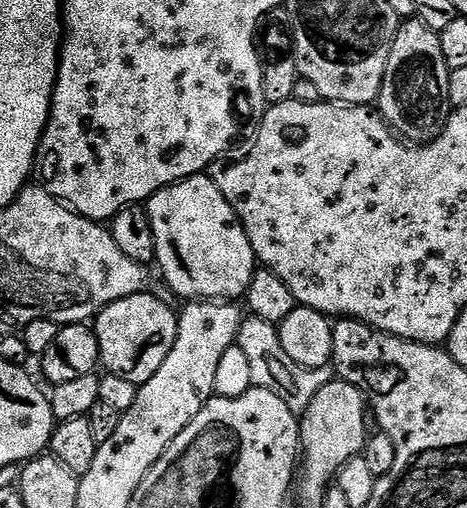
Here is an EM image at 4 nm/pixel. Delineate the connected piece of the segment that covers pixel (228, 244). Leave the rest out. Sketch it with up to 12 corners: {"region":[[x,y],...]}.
{"region":[[207,174],[146,206],[184,301],[240,301],[258,260]]}

